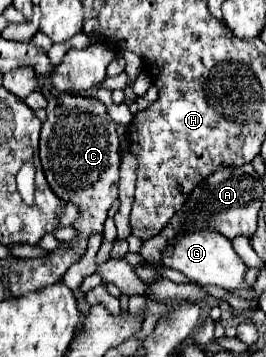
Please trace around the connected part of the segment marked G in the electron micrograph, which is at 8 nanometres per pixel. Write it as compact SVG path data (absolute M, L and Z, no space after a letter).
M206 229L206 231L188 231L180 233L172 245L166 247L162 263L170 269L182 271L190 281L198 285L218 285L228 291L240 291L244 289L244 271L246 265L232 249L232 243L222 237L218 231Z

